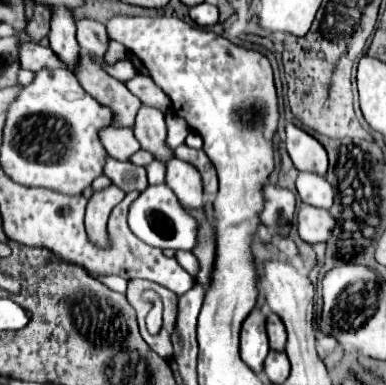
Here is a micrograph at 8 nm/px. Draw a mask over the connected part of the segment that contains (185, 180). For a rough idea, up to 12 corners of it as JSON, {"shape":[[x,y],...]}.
{"shape":[[171,157],[165,163],[165,183],[181,205],[201,207],[199,171]]}

